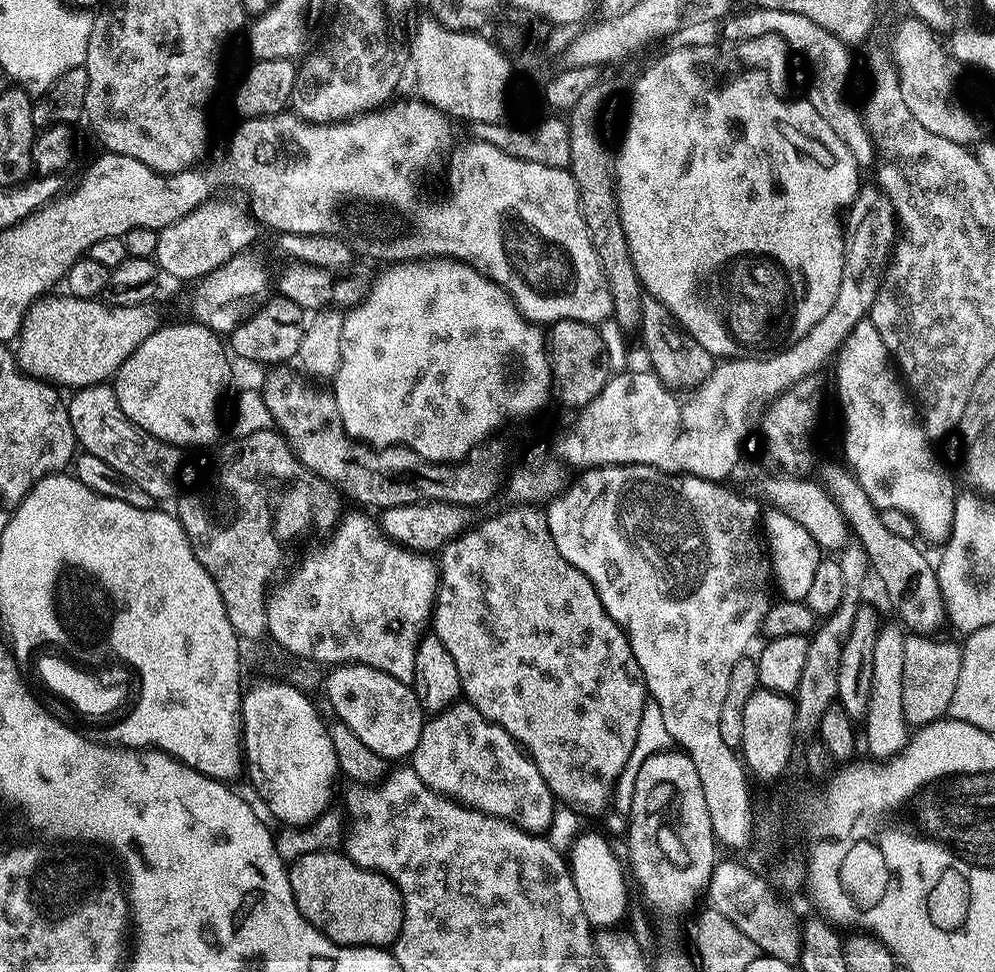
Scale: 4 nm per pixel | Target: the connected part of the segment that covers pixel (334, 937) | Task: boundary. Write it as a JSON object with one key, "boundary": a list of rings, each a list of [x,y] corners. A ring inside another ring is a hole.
{"boundary":[[[343,851],[315,852],[291,861],[288,868],[294,902],[323,936],[342,948],[383,948],[395,945],[402,930],[404,903],[394,882],[378,871],[360,868]]]}

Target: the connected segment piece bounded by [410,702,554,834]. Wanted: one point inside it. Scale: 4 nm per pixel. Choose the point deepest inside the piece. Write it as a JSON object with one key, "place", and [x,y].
{"place":[461,755]}

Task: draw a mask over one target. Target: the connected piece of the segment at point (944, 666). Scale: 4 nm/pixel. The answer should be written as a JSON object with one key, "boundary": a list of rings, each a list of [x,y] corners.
{"boundary":[[[908,634],[906,635],[906,646],[904,647],[904,657],[903,657],[903,665],[902,665],[902,710],[904,711],[904,720],[906,721],[909,726],[923,726],[925,724],[933,724],[936,720],[943,720],[945,717],[948,716],[948,707],[950,706],[950,698],[954,698],[954,690],[958,686],[958,670],[960,669],[960,654],[962,651],[961,645],[951,644],[948,640],[936,640],[940,638],[933,638],[931,635],[928,634]]]}

